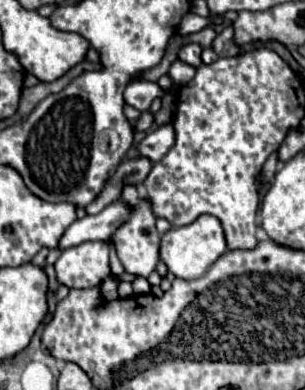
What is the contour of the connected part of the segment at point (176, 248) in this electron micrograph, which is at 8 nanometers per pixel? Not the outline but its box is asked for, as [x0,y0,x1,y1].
[159,215,227,279]

